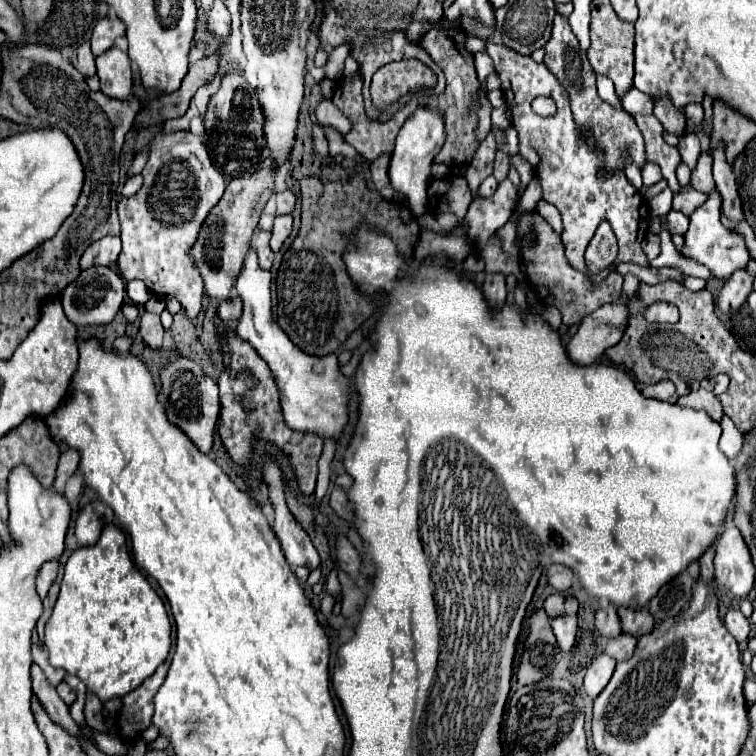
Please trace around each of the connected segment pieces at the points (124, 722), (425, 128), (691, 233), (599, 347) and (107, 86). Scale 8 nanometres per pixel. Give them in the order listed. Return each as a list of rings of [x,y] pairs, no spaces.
[[[168,664],[158,666],[150,678],[146,678],[136,690],[132,690],[130,694],[126,694],[122,698],[124,706],[118,716],[118,732],[124,740],[134,738],[138,732],[142,732],[150,726],[150,718],[154,712],[152,698],[154,698],[156,690],[160,688],[160,684],[166,676],[166,670],[168,670]]]
[[[418,108],[410,122],[406,122],[396,138],[396,148],[390,156],[388,166],[388,178],[394,192],[406,196],[409,208],[415,216],[420,216],[428,210],[429,198],[427,194],[430,184],[430,164],[438,150],[444,144],[444,118],[438,112],[432,112],[428,108]]]
[[[714,190],[708,194],[708,200],[690,216],[690,228],[684,236],[686,240],[686,248],[684,248],[684,256],[690,256],[694,260],[698,260],[700,264],[704,264],[716,278],[720,280],[726,280],[730,278],[736,270],[742,270],[746,268],[748,260],[750,260],[750,254],[748,254],[748,248],[744,244],[744,238],[742,234],[736,234],[728,228],[722,226],[720,222],[720,204],[722,204],[722,198],[720,194]]]
[[[626,276],[626,278],[624,278],[624,298],[622,298],[622,300],[618,300],[616,304],[610,304],[610,306],[606,304],[606,306],[598,308],[596,312],[584,316],[578,332],[576,332],[576,334],[572,336],[572,340],[566,344],[566,354],[568,354],[568,358],[570,358],[574,364],[578,364],[578,366],[590,366],[590,364],[594,364],[594,362],[600,360],[600,356],[604,354],[606,348],[610,348],[610,346],[614,346],[614,344],[620,342],[620,338],[622,338],[622,334],[624,334],[624,328],[626,328],[626,324],[628,324],[628,308],[624,306],[624,302],[626,302],[626,298],[630,298],[630,296],[636,292],[638,282],[640,282],[640,280],[638,280],[636,276]]]
[[[112,46],[110,50],[106,50],[96,58],[96,68],[102,92],[106,96],[126,100],[132,94],[134,82],[132,82],[130,58],[126,52]]]

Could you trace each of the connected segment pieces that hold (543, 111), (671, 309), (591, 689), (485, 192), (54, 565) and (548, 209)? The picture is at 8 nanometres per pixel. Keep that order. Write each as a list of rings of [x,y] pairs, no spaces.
[[[536,98],[532,102],[532,110],[538,114],[538,116],[554,116],[554,102],[550,102],[550,98]]]
[[[652,302],[650,306],[644,308],[644,318],[648,322],[670,322],[670,324],[676,324],[680,314],[678,314],[678,308],[674,304],[666,304],[666,302]]]
[[[600,654],[586,670],[584,676],[584,692],[594,700],[608,684],[612,672],[614,672],[616,662],[608,654]]]
[[[493,175],[486,178],[478,189],[478,196],[488,198],[494,194],[498,186],[498,182]]]
[[[59,561],[46,562],[39,570],[36,578],[36,590],[41,599],[44,599],[52,583],[56,580],[59,570]]]
[[[538,200],[536,212],[552,226],[552,230],[554,230],[556,234],[562,232],[562,220],[560,220],[560,214],[558,214],[558,210],[556,210],[552,204],[548,204],[546,200]]]

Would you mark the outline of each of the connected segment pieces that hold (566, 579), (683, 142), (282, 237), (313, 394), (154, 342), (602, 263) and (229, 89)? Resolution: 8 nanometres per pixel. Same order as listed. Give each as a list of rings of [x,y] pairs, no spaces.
[[[552,564],[546,568],[546,578],[558,592],[566,592],[572,584],[572,570],[562,564]]]
[[[690,132],[690,134],[686,134],[684,138],[680,138],[678,150],[680,150],[682,162],[684,162],[686,166],[690,166],[690,170],[694,170],[694,168],[696,168],[696,162],[698,162],[698,156],[700,156],[698,136],[696,136],[694,132]]]
[[[290,214],[286,216],[276,216],[274,220],[274,230],[272,230],[272,240],[270,240],[270,246],[274,252],[278,252],[282,248],[282,244],[286,242],[286,238],[290,236],[292,232],[292,222],[294,218]]]
[[[250,250],[248,258],[244,260],[244,268],[236,280],[236,290],[244,300],[244,314],[236,326],[236,336],[248,340],[274,372],[286,424],[292,430],[318,434],[320,438],[332,438],[338,442],[348,424],[348,402],[354,380],[342,374],[336,354],[310,356],[298,350],[298,346],[294,346],[290,338],[282,334],[282,328],[274,324],[270,310],[270,272],[264,272],[258,266],[258,256],[254,250]]]
[[[144,312],[142,318],[140,318],[140,334],[142,334],[146,344],[150,344],[152,348],[160,348],[162,340],[164,340],[164,334],[166,334],[166,330],[160,322],[160,316]]]
[[[602,220],[594,238],[590,240],[588,248],[586,248],[586,266],[590,274],[598,274],[606,268],[612,266],[612,262],[618,256],[618,242],[616,236],[612,232],[612,226]]]
[[[230,70],[222,78],[218,92],[210,98],[204,124],[206,124],[204,144],[208,148],[214,168],[226,180],[254,174],[270,158],[270,150],[266,148],[262,136],[262,110],[258,98],[254,90],[250,90],[250,86],[244,82],[240,70]]]

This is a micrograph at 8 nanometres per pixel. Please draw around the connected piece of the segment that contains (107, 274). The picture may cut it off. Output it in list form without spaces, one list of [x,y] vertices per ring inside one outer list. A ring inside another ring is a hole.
[[[90,266],[82,270],[80,276],[64,288],[60,300],[70,322],[86,326],[86,324],[112,322],[122,308],[124,294],[126,294],[126,284],[122,282],[122,276],[116,270],[112,270],[110,266]]]

